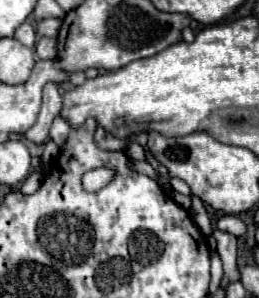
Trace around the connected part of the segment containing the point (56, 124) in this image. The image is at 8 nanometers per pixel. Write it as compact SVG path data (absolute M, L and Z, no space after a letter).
M59 115L59 117L55 117L55 121L53 121L53 125L51 125L49 135L51 135L51 139L53 139L53 141L55 141L59 147L61 147L61 145L67 141L69 131L71 131L69 121L67 121L67 119L63 119L63 117Z

